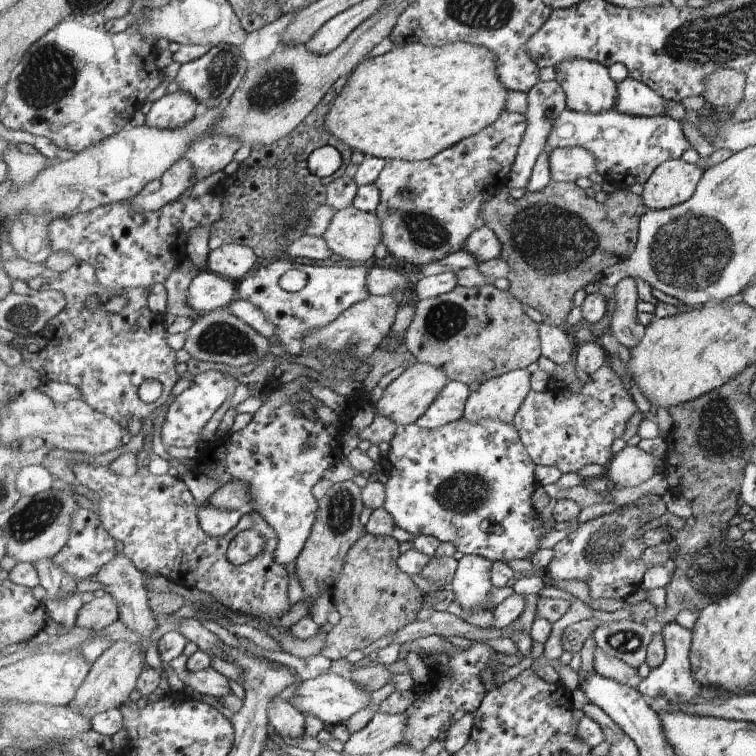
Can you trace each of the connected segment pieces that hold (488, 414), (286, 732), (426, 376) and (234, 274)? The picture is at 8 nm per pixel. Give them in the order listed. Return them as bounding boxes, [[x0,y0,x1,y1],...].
[[463,370,531,424],[268,698,305,738],[374,362,451,427],[208,244,257,284]]

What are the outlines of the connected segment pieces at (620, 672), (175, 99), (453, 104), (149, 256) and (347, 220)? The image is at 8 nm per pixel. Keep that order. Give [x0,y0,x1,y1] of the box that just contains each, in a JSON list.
[[594,649,642,688],[146,92,200,128],[325,41,509,161],[49,193,221,289],[324,205,383,264]]

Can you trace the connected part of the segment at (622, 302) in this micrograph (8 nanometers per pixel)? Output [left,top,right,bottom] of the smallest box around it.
[611,277,646,349]

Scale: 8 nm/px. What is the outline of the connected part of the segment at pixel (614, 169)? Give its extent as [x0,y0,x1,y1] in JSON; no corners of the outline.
[549,108,692,191]

